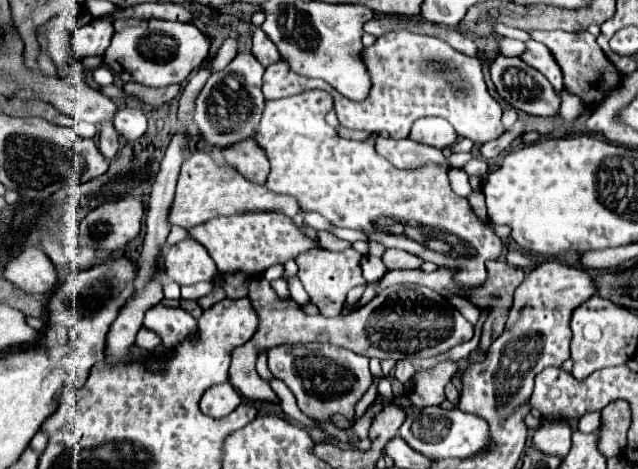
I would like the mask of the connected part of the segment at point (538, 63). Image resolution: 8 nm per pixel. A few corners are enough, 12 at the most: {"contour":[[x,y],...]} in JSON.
{"contour":[[529,39],[521,57],[545,73],[555,91],[563,85],[553,55],[545,45]]}

